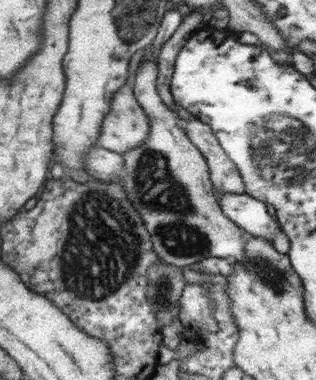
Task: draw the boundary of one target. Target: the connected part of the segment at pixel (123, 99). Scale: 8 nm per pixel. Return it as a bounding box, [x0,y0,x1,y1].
[96,84,149,154]

